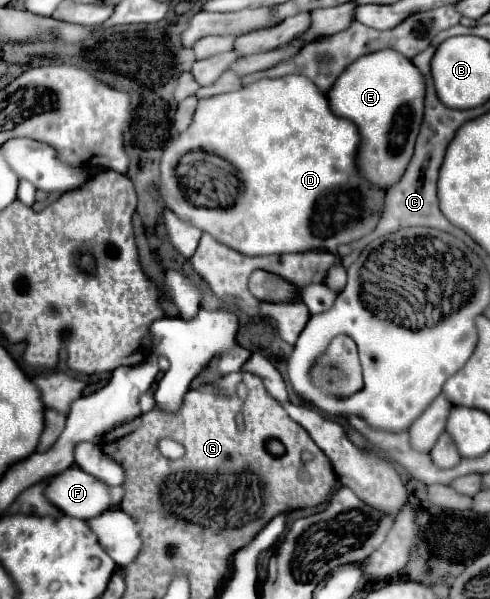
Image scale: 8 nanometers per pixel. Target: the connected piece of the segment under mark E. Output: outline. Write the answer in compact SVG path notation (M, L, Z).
M394 49L368 53L354 61L328 93L334 113L354 121L362 133L358 167L372 185L390 189L406 171L424 115L424 93L426 83L418 67Z

